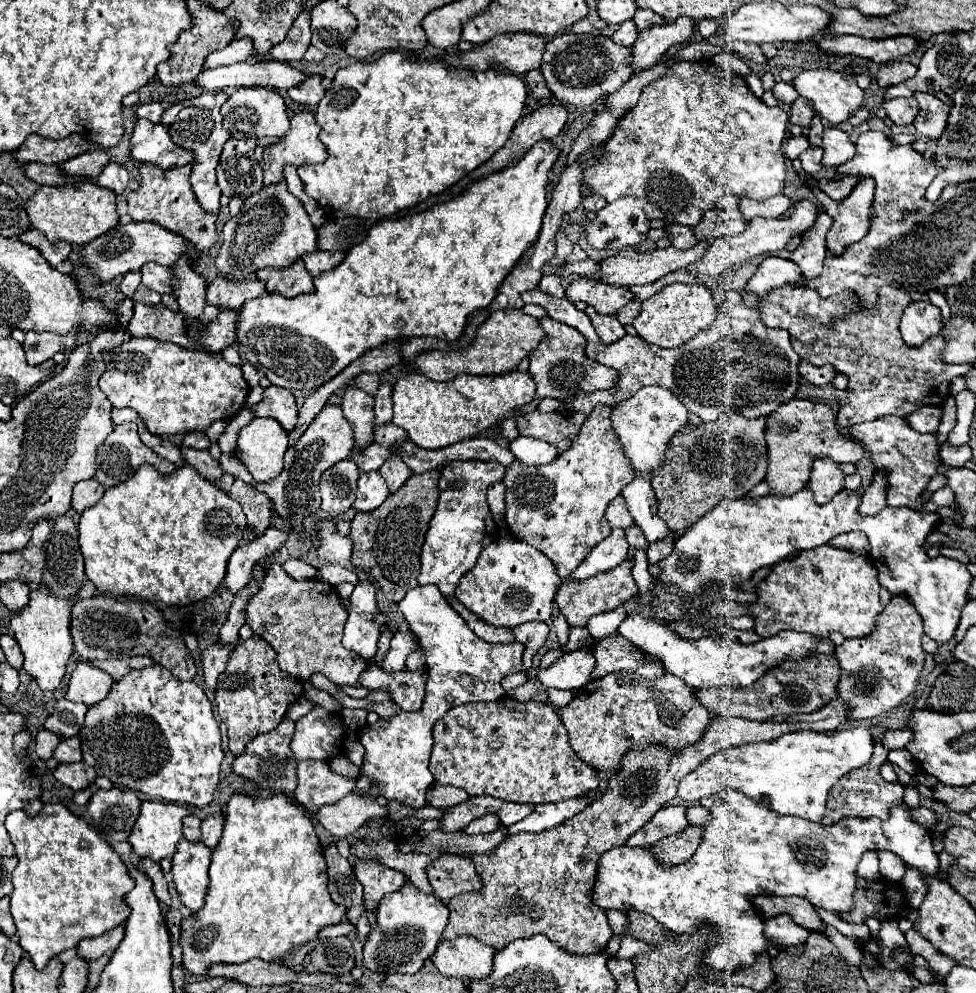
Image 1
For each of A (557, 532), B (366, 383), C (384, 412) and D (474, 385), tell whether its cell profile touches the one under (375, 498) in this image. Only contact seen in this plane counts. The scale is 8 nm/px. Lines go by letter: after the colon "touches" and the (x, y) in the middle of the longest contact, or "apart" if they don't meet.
A: apart
B: apart
C: apart
D: apart

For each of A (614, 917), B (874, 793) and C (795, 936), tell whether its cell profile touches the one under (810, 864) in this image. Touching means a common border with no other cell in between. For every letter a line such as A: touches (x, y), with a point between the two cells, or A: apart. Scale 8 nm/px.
A: touches (617, 910)
B: touches (863, 818)
C: touches (774, 940)

